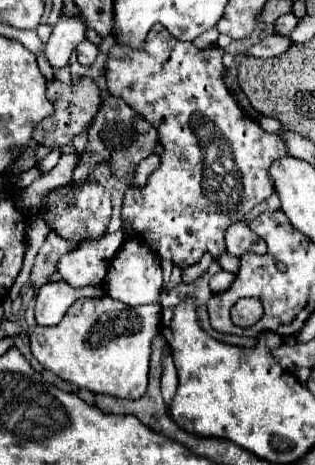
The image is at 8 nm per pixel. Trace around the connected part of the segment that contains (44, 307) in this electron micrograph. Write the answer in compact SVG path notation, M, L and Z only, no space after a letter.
M66 281L46 283L36 293L36 323L44 327L54 327L62 321L68 307L82 297L104 295L102 287L70 287Z

